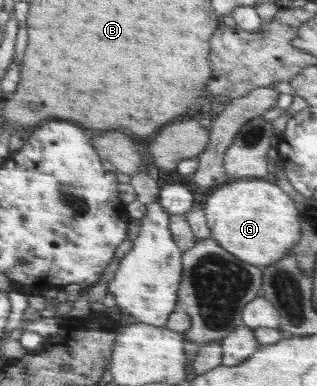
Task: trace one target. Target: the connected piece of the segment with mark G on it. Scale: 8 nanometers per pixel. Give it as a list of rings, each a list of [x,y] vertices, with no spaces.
[[[271,178],[236,179],[236,182],[226,182],[216,187],[204,202],[203,212],[212,239],[245,263],[262,267],[280,260],[288,252],[288,248],[292,248],[298,242],[301,214],[298,214],[296,208],[297,204],[290,199],[289,194],[286,194]]]

